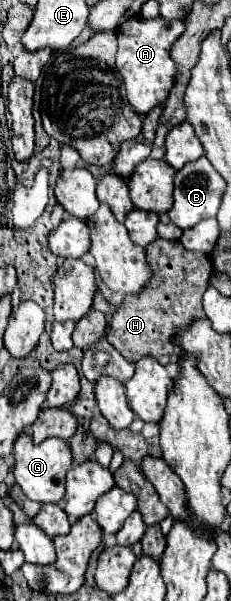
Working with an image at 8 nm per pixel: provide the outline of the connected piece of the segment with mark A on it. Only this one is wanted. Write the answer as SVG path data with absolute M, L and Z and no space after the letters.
M131 17L117 29L117 69L123 75L127 99L135 113L141 117L149 113L155 105L163 105L171 85L175 83L175 63L171 61L171 45L179 33L183 33L185 25L179 19L143 19Z

